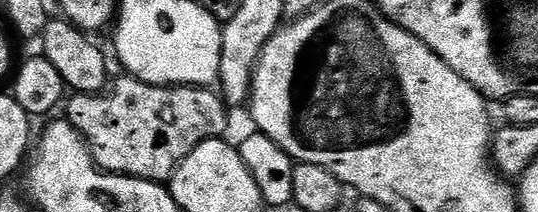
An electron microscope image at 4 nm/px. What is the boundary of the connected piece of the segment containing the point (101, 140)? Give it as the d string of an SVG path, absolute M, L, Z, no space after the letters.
M131 75L123 76L118 78L117 81L115 78L103 93L72 93L66 101L66 109L68 105L66 120L80 132L81 139L88 144L88 153L92 160L96 162L97 169L105 173L115 173L122 177L138 177L142 181L164 183L171 178L172 172L180 166L182 159L186 159L186 155L190 155L190 151L194 151L194 147L198 147L204 141L215 141L225 136L224 132L228 129L228 112L230 112L230 109L219 92L199 85L151 85Z

